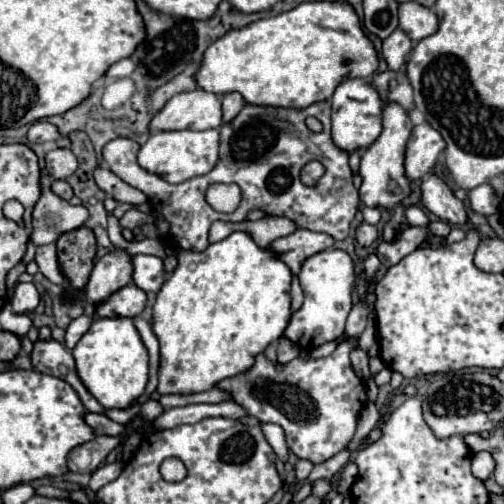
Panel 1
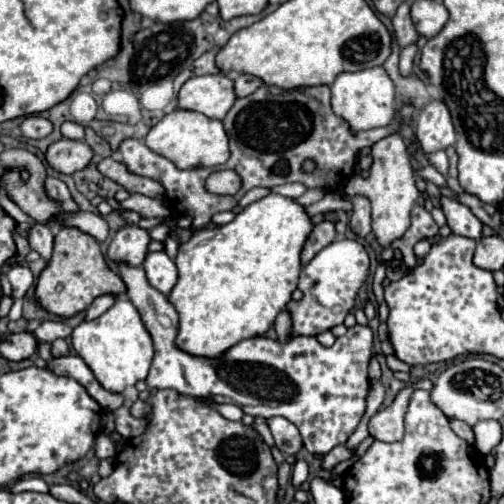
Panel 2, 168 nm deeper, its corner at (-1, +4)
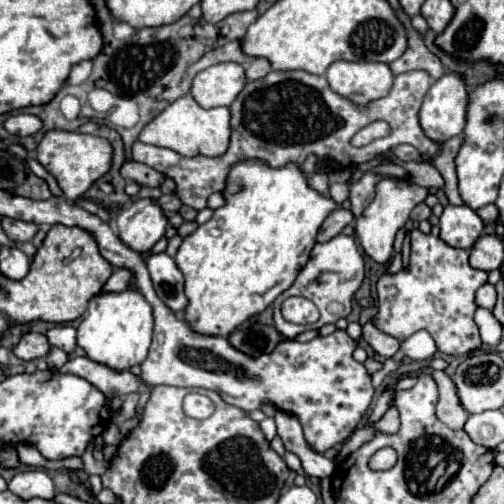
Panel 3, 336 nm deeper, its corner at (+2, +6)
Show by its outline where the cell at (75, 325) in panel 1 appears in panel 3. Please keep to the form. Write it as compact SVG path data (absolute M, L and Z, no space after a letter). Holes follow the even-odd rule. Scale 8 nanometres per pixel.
M125 267L115 269L113 275L109 277L109 281L105 283L103 291L115 291L115 293L125 291L129 287L129 283L131 283L131 277L133 277L133 273L129 269L125 269Z

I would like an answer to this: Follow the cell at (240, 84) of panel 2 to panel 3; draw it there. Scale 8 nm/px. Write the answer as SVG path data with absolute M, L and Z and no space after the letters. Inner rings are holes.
M259 57L259 59L255 59L255 61L247 67L247 79L251 79L251 81L261 79L261 77L265 77L269 71L271 71L269 61L263 59L263 57Z

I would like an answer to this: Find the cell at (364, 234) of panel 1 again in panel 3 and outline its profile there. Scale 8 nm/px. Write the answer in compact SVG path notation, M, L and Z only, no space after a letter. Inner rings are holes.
M365 173L357 183L351 185L349 203L351 203L351 211L353 211L355 217L359 217L363 213L363 209L373 201L373 197L375 197L375 185L381 179L383 179L383 175Z

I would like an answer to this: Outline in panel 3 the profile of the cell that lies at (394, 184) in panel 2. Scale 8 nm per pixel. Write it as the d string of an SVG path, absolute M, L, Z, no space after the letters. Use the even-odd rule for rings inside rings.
M383 179L377 183L377 195L373 203L361 213L361 217L355 219L355 233L359 237L359 245L363 251L371 257L375 263L389 263L393 255L393 241L397 231L407 223L409 213L415 205L423 203L429 195L429 189L425 187L413 187L409 181L399 181L399 179Z

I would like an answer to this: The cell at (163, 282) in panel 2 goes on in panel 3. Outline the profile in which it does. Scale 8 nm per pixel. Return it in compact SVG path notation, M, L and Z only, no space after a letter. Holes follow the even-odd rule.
M159 253L159 255L149 255L145 265L149 269L157 297L177 317L181 317L189 301L185 297L185 277L175 265L175 259L169 257L167 253Z

